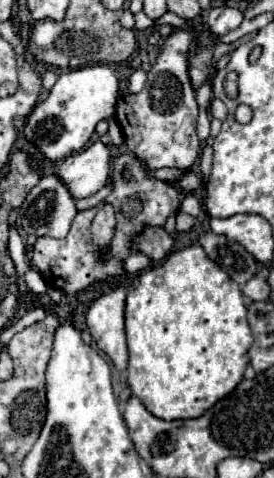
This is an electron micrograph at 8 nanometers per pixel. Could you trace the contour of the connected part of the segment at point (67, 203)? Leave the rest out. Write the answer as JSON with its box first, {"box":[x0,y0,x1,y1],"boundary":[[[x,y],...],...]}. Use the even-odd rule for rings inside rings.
{"box":[19,176,75,238],"boundary":[[[45,176],[19,208],[19,224],[27,234],[63,238],[75,218],[75,202],[57,176]]]}

